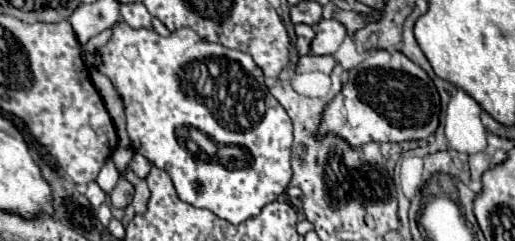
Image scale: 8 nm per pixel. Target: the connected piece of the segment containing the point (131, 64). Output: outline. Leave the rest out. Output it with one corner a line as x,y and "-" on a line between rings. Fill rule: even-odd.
119,20
113,24
111,32
113,32
111,40
97,52
95,68
111,80
113,88
123,98
123,108
127,116
127,134
131,138
133,150
143,154
153,166
163,168
171,176
175,190
183,202
197,208
207,208
231,224
241,224
257,216
265,204
277,200
279,194
283,194
285,186
291,180
289,158
293,144
293,124
285,108
271,96
271,92
267,92
263,70
253,62
249,54
207,42
199,38
191,28
181,28
177,32
171,32
169,36
159,36
151,28
135,30
127,22
-
193,126
201,130
211,144
215,142
217,148
239,146
243,148
243,154
211,156
213,148
201,150
189,136
185,138
179,136
179,130
189,130

